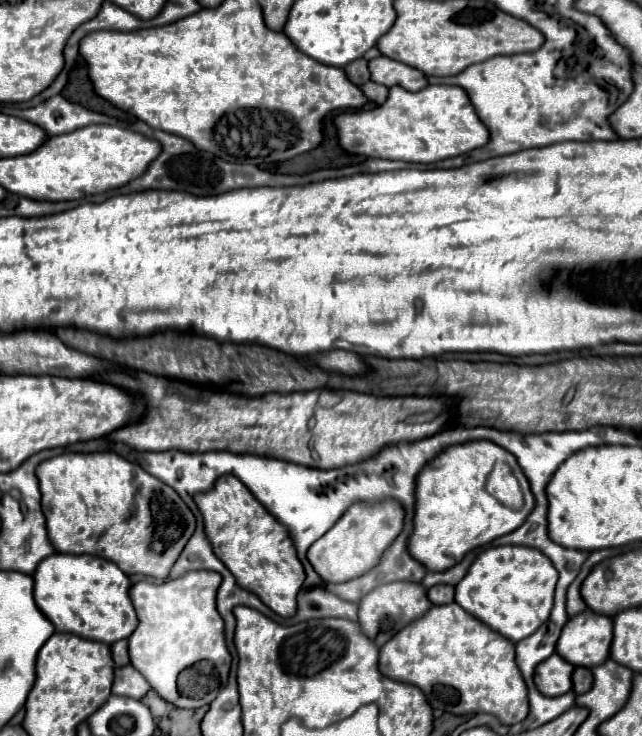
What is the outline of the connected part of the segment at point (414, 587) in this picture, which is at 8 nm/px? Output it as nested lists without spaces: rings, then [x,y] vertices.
[[[395,581],[395,583],[385,583],[381,587],[375,587],[369,595],[365,595],[359,603],[359,625],[373,643],[379,647],[385,645],[393,635],[397,635],[405,625],[411,621],[419,619],[425,611],[429,611],[433,603],[427,599],[427,589],[421,583],[411,583],[411,581]]]

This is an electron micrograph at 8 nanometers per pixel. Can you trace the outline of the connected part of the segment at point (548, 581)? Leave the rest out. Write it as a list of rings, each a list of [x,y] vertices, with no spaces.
[[[503,545],[483,551],[467,575],[455,587],[455,601],[489,625],[493,631],[517,643],[535,633],[553,609],[553,595],[557,585],[557,569],[539,549],[523,545]]]

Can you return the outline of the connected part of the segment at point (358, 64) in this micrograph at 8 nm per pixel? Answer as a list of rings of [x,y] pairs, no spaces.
[[[357,59],[349,65],[345,65],[345,73],[349,77],[351,83],[355,85],[363,85],[369,81],[369,69],[367,69],[367,61],[365,59]]]

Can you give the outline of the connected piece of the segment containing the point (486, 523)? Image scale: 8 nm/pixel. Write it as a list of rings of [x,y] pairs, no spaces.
[[[493,441],[447,447],[417,475],[415,495],[415,529],[409,537],[409,551],[429,571],[445,571],[471,549],[515,531],[535,507],[535,497],[517,459]]]

